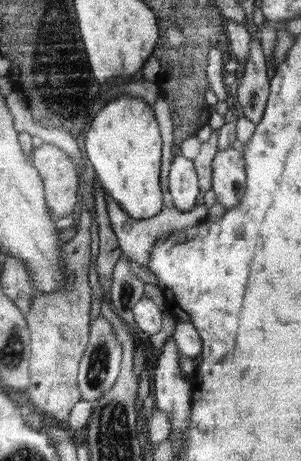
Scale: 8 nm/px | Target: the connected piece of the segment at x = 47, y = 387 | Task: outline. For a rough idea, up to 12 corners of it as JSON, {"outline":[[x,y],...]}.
{"outline":[[93,211],[63,247],[78,289],[37,293],[32,408],[66,423],[96,304],[88,287]]}

